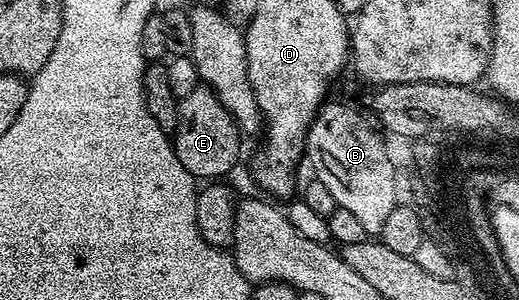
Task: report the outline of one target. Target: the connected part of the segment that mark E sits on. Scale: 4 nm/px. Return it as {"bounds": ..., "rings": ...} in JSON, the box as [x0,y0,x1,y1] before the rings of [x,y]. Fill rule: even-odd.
{"bounds":[171,86,243,178],"rings":[[[199,86],[191,94],[180,97],[177,105],[177,130],[171,136],[173,149],[195,178],[225,178],[241,156],[243,133],[231,113],[221,105],[213,89]]]}

